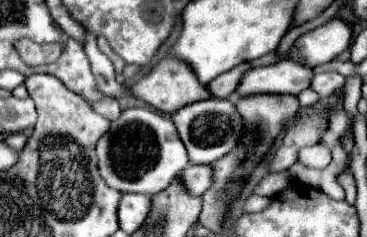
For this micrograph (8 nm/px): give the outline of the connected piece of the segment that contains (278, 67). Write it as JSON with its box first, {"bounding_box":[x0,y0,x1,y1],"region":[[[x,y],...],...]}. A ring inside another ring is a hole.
{"bounding_box":[235,60,313,96],"region":[[[281,60],[271,66],[249,68],[237,84],[235,94],[241,96],[257,96],[257,94],[291,94],[297,96],[301,90],[309,88],[313,78],[313,70],[293,62]]]}

